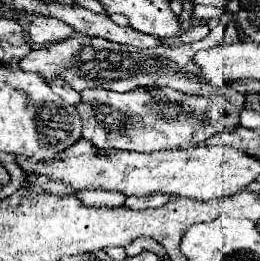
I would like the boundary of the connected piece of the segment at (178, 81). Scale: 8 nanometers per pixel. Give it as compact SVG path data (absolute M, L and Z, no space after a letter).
M220 23L212 27L210 33L200 41L194 41L190 45L180 45L180 47L162 45L156 49L136 49L136 47L112 43L100 37L74 33L66 41L52 43L42 49L40 47L32 49L32 53L20 59L20 69L28 73L40 73L48 81L48 85L54 81L54 77L60 77L78 93L84 89L96 89L96 87L112 89L112 91L130 91L140 85L148 85L156 81L156 83L166 83L168 87L174 87L188 95L208 95L208 93L214 93L216 87L200 81L200 75L196 73L196 65L192 63L192 57L200 49L217 45L224 36L225 28L226 26Z

